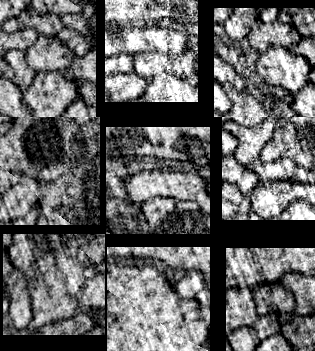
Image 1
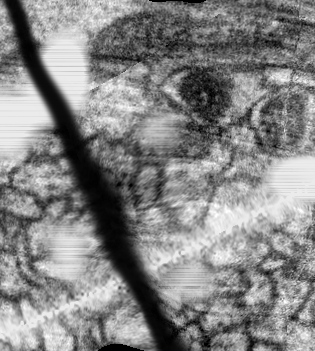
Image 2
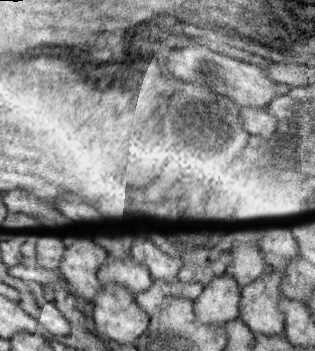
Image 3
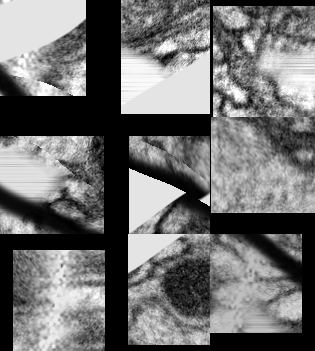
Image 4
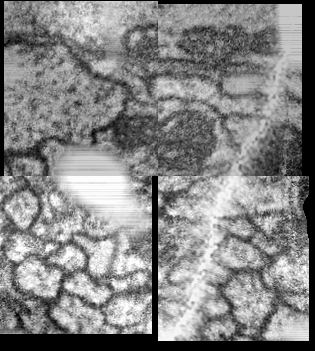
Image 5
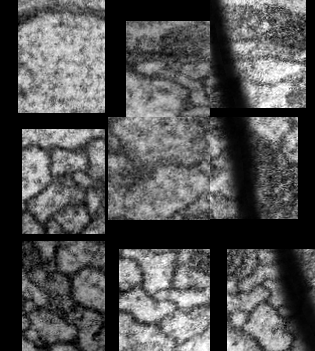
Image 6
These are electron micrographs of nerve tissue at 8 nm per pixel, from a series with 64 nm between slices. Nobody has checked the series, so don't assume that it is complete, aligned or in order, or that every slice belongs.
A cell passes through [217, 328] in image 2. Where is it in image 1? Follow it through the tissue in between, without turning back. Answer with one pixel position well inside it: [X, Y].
[18, 68]

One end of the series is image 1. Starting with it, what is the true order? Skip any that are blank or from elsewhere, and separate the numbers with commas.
1, 5, 6, 4, 3, 2

